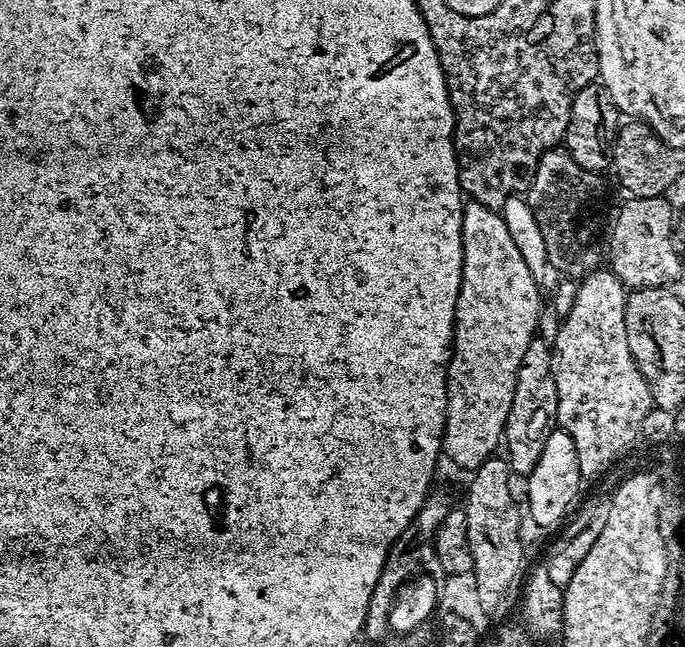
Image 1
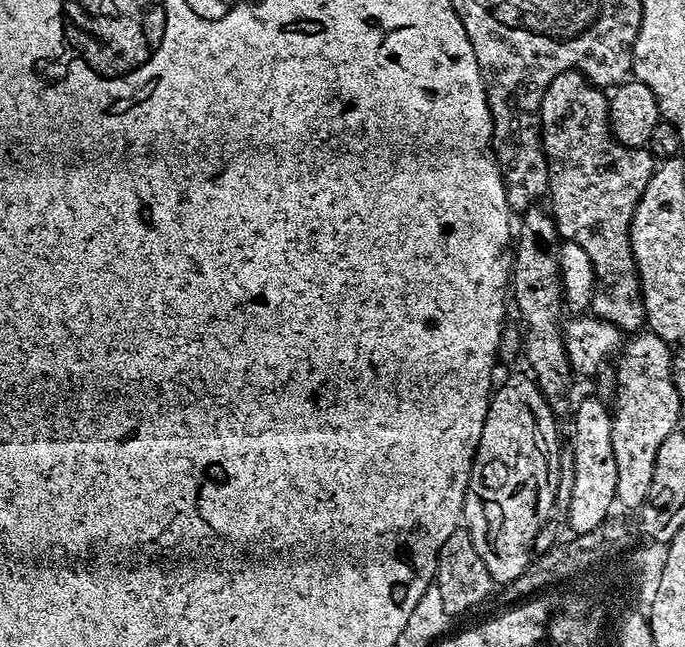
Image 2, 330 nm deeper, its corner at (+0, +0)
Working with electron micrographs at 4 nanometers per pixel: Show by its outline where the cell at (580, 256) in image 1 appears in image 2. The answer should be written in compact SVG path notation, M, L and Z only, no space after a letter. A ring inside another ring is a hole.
M575 70L571 72L563 72L558 74L558 78L554 78L554 82L550 82L550 86L546 86L546 94L542 98L542 106L540 107L540 143L545 152L546 162L549 166L549 184L547 199L552 199L550 211L552 220L556 223L556 230L561 241L569 240L575 242L578 246L582 246L582 250L586 250L586 254L590 258L590 266L594 266L594 298L592 299L591 315L598 320L604 320L610 326L619 328L621 333L635 334L645 327L644 319L644 299L640 293L640 279L638 278L638 270L634 262L634 250L630 246L630 226L634 218L634 210L638 206L638 202L642 198L642 190L646 190L646 182L650 182L652 175L656 173L658 161L647 147L631 148L630 146L622 146L622 142L618 142L612 133L612 127L608 121L608 96L605 89L596 87L591 84L582 73Z

